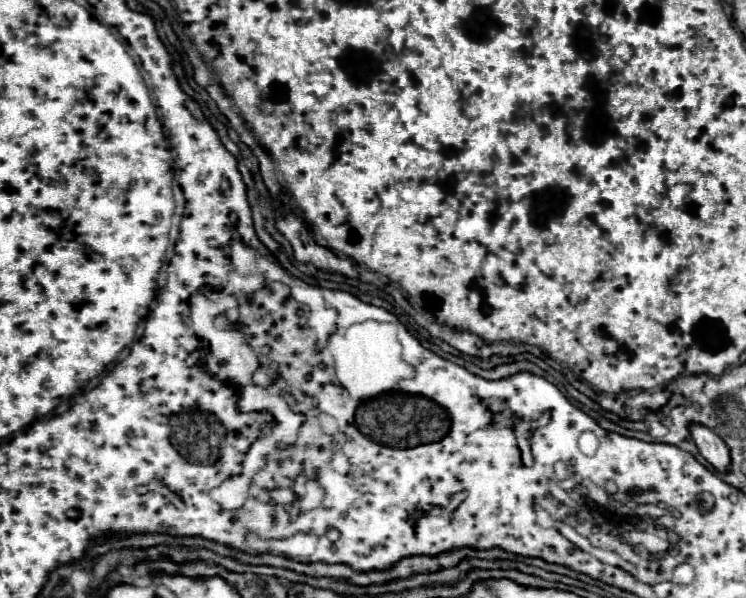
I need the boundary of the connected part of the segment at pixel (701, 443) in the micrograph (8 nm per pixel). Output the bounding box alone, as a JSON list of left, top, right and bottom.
[692,424,730,472]

